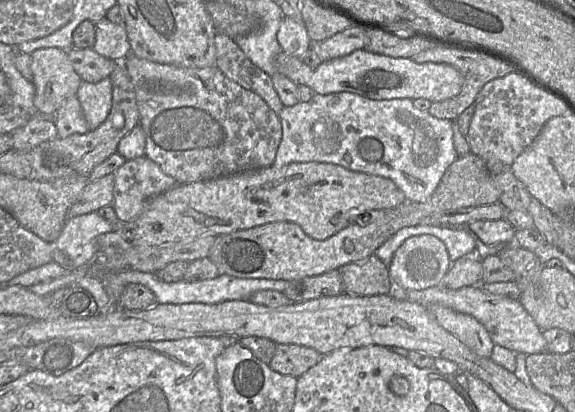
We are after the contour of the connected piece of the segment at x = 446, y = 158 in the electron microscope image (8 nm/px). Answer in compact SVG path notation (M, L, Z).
M339 92L315 94L307 102L284 107L278 114L282 139L272 166L332 163L351 171L388 178L404 193L406 201L425 202L459 156L453 141L454 121L420 111L412 100L372 100Z

